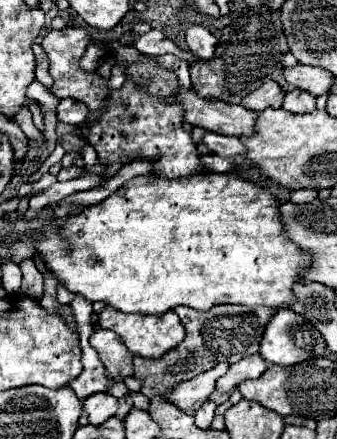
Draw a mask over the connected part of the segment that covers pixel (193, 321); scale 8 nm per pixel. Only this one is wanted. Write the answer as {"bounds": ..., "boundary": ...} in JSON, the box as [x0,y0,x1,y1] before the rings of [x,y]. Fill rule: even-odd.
{"bounds":[133,305,275,373],"boundary":[[[217,305],[213,309],[213,317],[203,321],[203,313],[191,309],[191,307],[175,307],[173,309],[179,317],[181,323],[185,327],[185,339],[173,347],[171,351],[167,351],[161,359],[143,359],[139,355],[133,355],[133,371],[141,373],[141,361],[161,361],[161,363],[175,363],[177,359],[183,359],[191,353],[195,353],[197,359],[197,371],[209,371],[211,367],[217,365],[217,361],[227,361],[227,363],[237,363],[247,355],[259,353],[259,341],[263,339],[263,331],[267,321],[273,317],[275,309],[269,307],[255,307],[255,309],[247,309],[241,305]]]}

